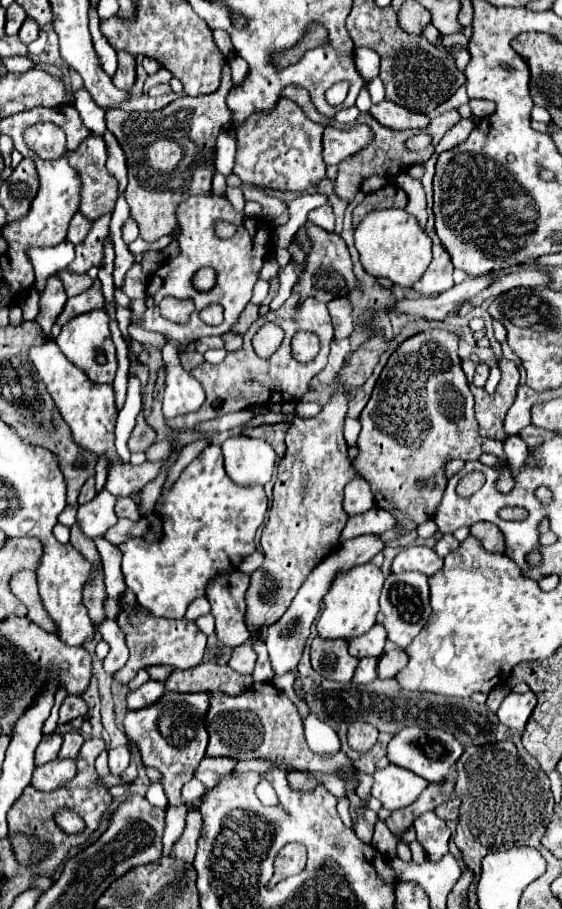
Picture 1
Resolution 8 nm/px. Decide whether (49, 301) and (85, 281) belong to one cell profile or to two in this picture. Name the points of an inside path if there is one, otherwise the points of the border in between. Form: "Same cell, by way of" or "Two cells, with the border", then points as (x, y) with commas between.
Two cells, with the border (56, 274), (58, 276), (58, 279), (62, 281), (66, 295), (68, 295), (69, 298)

